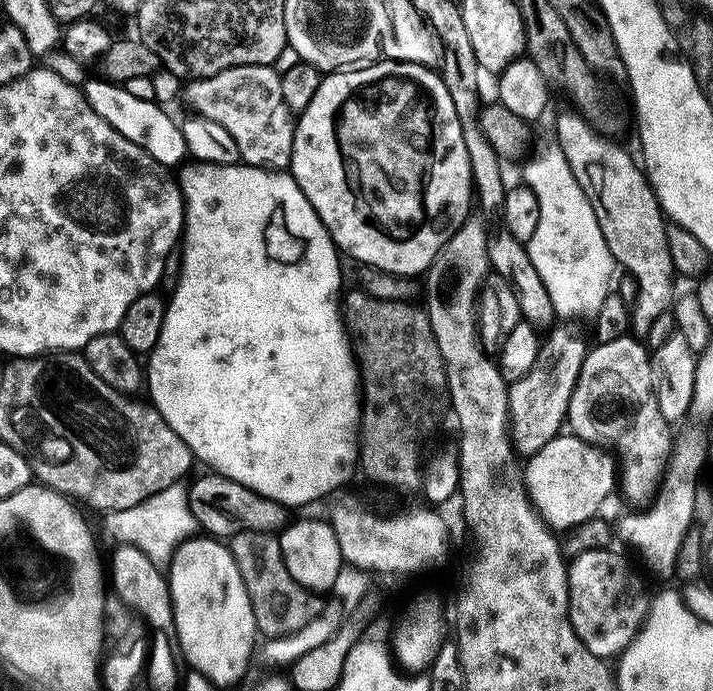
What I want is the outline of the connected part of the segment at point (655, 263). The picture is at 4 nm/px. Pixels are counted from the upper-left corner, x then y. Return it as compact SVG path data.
M571 115L557 118L555 143L562 150L574 178L578 178L578 186L582 186L590 202L594 218L598 218L602 238L606 238L606 246L610 246L613 261L637 279L637 298L630 308L630 328L637 337L647 337L654 318L669 311L674 303L674 269L660 200L648 183L643 167L632 161L630 153L623 152L616 145L619 143L594 131L583 116Z

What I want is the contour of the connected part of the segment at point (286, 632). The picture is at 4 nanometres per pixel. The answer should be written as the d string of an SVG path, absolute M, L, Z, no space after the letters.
M236 532L230 538L232 557L242 574L242 582L248 591L248 597L254 610L256 627L261 633L265 632L265 637L275 638L290 636L302 630L318 614L318 602L316 604L313 593L304 588L291 576L287 569L286 562L283 560L282 550L280 549L279 539L270 532Z

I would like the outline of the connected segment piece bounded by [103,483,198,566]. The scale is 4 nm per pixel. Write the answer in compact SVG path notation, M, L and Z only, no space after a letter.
M183 483L172 484L166 490L146 498L138 506L130 506L130 510L107 513L103 520L109 534L117 536L120 544L129 544L142 550L146 558L161 566L171 561L177 548L198 528L196 518L188 505L188 488Z

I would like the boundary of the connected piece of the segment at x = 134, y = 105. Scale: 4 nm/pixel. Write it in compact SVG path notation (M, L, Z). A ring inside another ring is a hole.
M103 78L85 79L82 91L91 102L91 106L104 120L110 122L120 134L130 138L142 150L150 153L155 160L165 166L173 166L181 157L185 157L188 147L184 141L184 133L179 123L175 124L162 109L156 100L134 98L121 85L112 83Z

